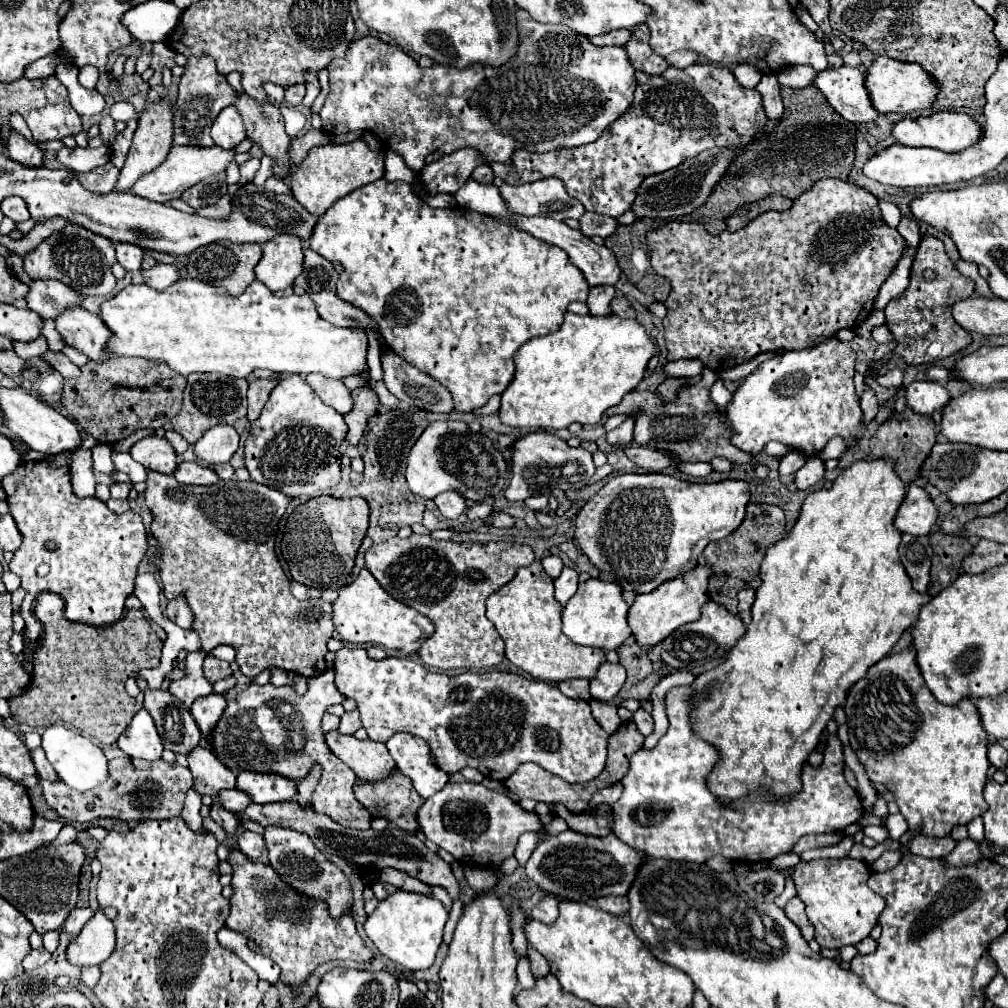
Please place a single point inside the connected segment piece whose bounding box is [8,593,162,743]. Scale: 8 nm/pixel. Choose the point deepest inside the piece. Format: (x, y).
(79, 671)

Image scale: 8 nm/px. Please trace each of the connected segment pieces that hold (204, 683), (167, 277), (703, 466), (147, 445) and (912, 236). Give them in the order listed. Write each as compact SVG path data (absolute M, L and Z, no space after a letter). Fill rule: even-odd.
M198 651L198 653L188 653L186 661L186 677L172 681L170 683L170 693L176 695L186 707L190 707L194 703L194 699L212 693L212 683L208 683L208 679L202 675L202 661L204 661L206 653Z
M156 263L152 269L142 271L142 275L144 275L144 281L158 291L168 289L170 285L174 285L180 279L178 267L176 265L164 265L164 263Z
M680 463L678 469L692 477L706 477L712 471L712 467L708 463Z
M156 435L144 437L136 445L132 445L130 455L146 469L166 475L172 475L174 469L178 467L178 455L166 437L156 437Z
M902 217L902 221L898 223L896 229L898 229L898 233L906 239L906 243L908 243L912 249L918 247L922 235L920 235L920 225L918 225L918 221L916 221L914 217Z

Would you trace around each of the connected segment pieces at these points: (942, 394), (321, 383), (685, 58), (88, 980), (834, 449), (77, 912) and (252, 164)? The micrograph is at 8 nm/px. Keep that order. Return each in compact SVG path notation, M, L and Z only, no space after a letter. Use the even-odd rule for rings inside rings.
M914 381L906 387L906 405L920 415L932 415L950 401L948 391L934 381Z
M308 375L306 383L314 389L314 393L330 407L334 407L338 413L346 415L348 411L352 411L352 395L350 391L344 387L342 381L336 379L328 379L324 375Z
M676 51L676 53L672 53L670 57L666 57L666 61L668 61L670 65L678 67L678 69L684 69L684 67L696 63L698 57L700 57L700 55L698 55L696 51Z
M82 967L82 983L86 987L92 989L98 983L98 979L100 979L100 969L98 967Z
M833 437L830 439L828 447L820 453L820 459L830 459L830 457L832 457L832 459L840 459L840 457L844 455L844 450L846 450L845 446L846 444L842 437Z
M90 907L74 908L64 924L64 929L68 933L76 935L76 933L82 930L82 927L84 927L93 914L94 912Z
M250 159L248 163L240 165L240 183L244 185L244 183L252 181L254 179L254 173L258 171L258 167L260 167L260 159Z

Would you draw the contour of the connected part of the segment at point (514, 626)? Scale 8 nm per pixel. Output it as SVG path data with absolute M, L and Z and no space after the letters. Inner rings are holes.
M538 559L528 567L522 567L508 585L488 599L486 607L486 617L494 623L506 643L506 657L536 679L556 683L576 677L592 679L606 661L606 653L598 647L576 645L562 633L562 605L554 599L554 579L544 571Z

